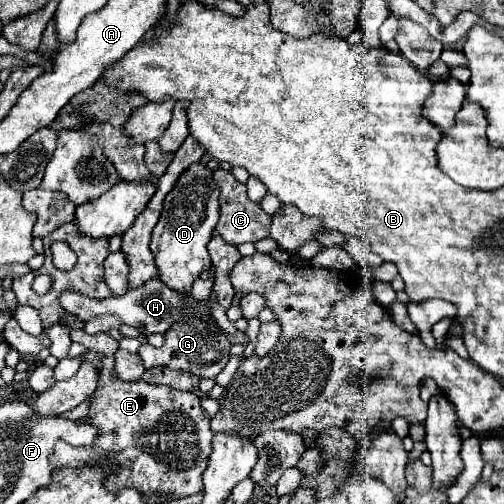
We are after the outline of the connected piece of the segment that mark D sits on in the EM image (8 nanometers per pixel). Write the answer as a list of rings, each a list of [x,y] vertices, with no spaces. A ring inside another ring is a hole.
[[[194,162],[190,168],[186,168],[174,188],[168,192],[162,218],[152,234],[150,250],[156,254],[160,280],[176,292],[190,292],[194,278],[198,278],[202,270],[212,268],[206,244],[210,242],[216,222],[220,218],[220,188],[216,186],[212,174],[214,172],[202,162]]]

